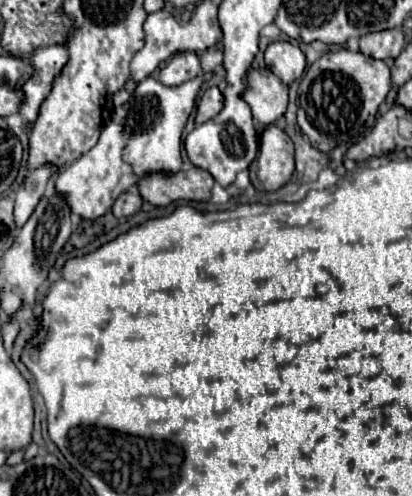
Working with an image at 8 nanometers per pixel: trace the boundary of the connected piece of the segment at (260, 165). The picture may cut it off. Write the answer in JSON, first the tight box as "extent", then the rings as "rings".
{"extent":[250,125,294,191],"rings":[[[268,125],[260,135],[260,151],[258,157],[250,165],[250,181],[256,191],[278,191],[284,187],[294,173],[294,143],[290,137],[276,125]]]}

